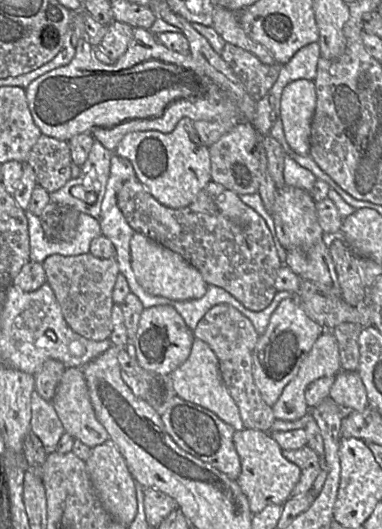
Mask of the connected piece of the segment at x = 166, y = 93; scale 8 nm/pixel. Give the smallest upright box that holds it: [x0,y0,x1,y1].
[25,28,242,151]

